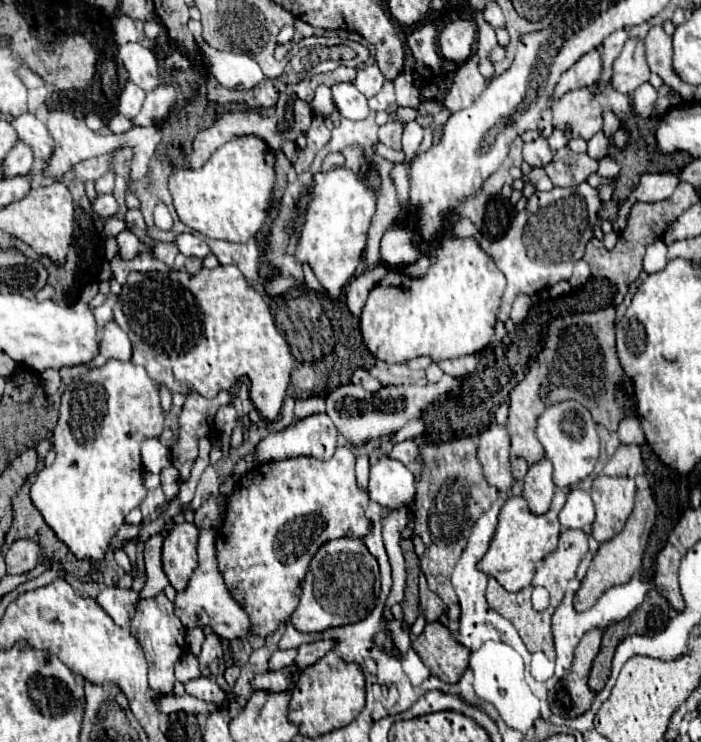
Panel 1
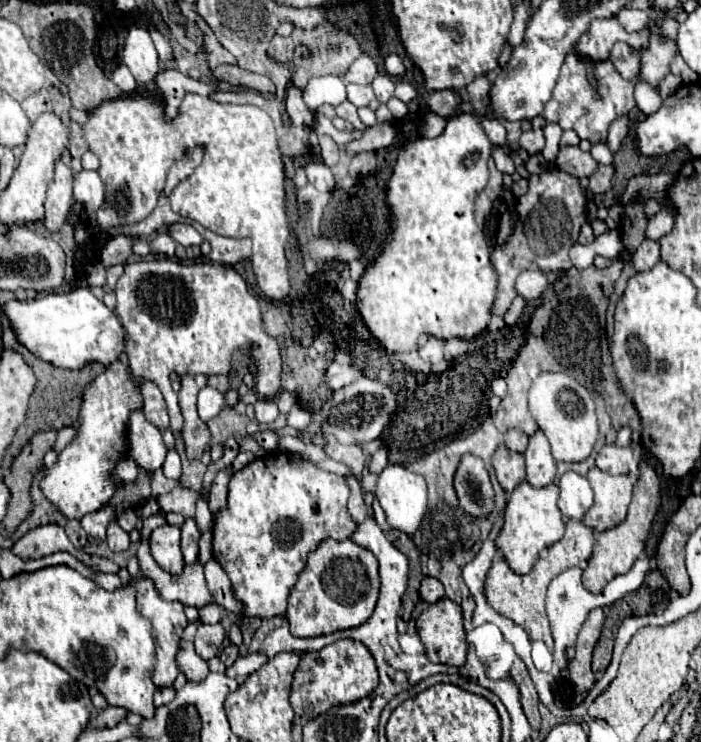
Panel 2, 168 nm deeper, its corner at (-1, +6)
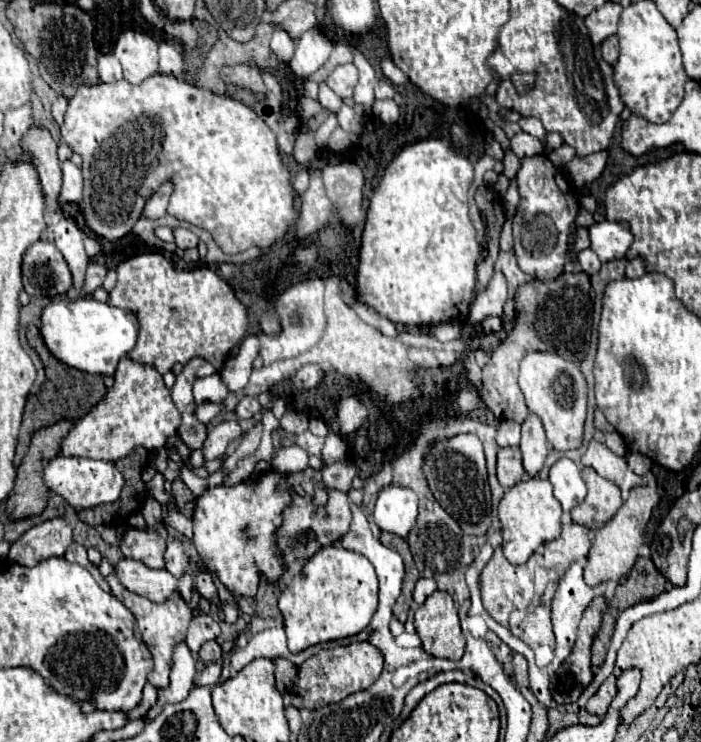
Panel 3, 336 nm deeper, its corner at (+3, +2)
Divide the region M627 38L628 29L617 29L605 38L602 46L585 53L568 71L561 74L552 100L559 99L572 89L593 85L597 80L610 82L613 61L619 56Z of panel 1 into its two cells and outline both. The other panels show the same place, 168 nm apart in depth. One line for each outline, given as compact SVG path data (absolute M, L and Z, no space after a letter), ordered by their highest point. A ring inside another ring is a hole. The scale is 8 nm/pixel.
M622 28L613 31L609 37L605 38L602 44L602 72L600 82L610 82L612 77L613 61L619 56L624 43L627 41L628 29Z
M602 46L585 53L568 71L561 74L552 100L559 99L572 89L593 85L597 80L600 80L602 66Z

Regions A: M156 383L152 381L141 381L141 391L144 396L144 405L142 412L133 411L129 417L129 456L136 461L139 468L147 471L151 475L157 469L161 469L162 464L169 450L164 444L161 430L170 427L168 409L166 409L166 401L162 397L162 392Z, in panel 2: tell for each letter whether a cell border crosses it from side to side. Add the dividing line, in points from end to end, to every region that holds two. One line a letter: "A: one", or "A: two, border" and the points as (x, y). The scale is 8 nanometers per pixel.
A: two, border (142, 411), (142, 414), (148, 420), (161, 429)

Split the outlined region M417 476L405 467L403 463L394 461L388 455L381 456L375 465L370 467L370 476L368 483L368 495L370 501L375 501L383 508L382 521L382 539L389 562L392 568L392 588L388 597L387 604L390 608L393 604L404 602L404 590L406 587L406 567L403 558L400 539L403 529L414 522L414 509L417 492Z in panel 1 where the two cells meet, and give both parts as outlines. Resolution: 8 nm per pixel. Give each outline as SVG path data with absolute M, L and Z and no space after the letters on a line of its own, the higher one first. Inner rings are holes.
M388 455L381 456L370 467L368 495L370 501L381 505L383 511L408 509L409 522L414 522L417 476L403 463Z
M408 509L385 511L382 521L379 523L382 524L382 539L392 568L392 588L387 600L390 608L395 603L404 602L406 567L400 539L403 529L411 524L409 522Z

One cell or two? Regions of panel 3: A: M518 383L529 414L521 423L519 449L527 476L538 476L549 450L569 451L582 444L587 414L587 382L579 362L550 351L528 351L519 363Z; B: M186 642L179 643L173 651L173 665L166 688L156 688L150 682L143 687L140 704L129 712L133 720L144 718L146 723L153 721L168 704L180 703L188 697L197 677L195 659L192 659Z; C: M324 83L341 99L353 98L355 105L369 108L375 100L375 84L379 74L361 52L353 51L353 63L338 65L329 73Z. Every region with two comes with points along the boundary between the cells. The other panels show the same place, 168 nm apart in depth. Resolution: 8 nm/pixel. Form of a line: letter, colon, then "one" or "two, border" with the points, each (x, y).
A: two, border (529, 412), (533, 412), (541, 421), (545, 438), (550, 448)
B: two, border (157, 688), (155, 702), (143, 717)
C: two, border (353, 63), (358, 77), (352, 93), (353, 97)

